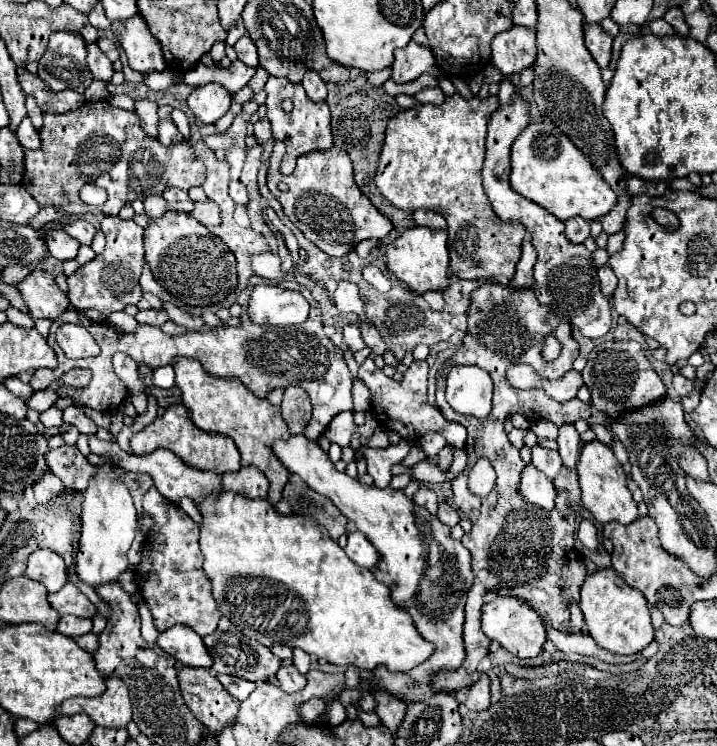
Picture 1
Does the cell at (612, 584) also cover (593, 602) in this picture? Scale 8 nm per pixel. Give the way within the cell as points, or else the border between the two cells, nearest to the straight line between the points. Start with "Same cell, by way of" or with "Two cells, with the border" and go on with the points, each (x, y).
Same cell, by way of (605, 596)

